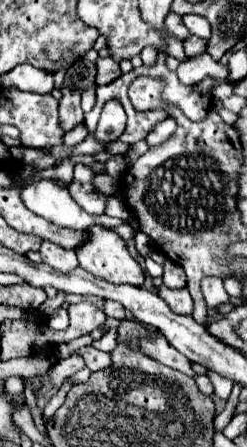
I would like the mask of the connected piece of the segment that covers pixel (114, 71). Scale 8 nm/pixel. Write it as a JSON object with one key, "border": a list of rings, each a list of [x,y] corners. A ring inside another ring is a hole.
{"border":[[[111,57],[97,59],[97,85],[109,85],[119,75],[121,75],[121,69],[119,69],[119,63],[115,63],[115,59]]]}

